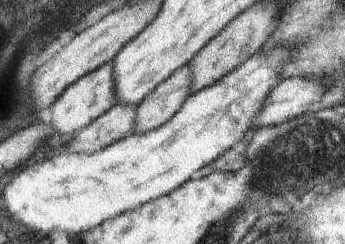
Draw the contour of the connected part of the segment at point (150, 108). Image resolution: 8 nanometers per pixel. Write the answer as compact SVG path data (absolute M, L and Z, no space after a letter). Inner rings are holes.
M188 65L178 68L137 105L135 133L149 132L173 118L191 94L193 74Z

